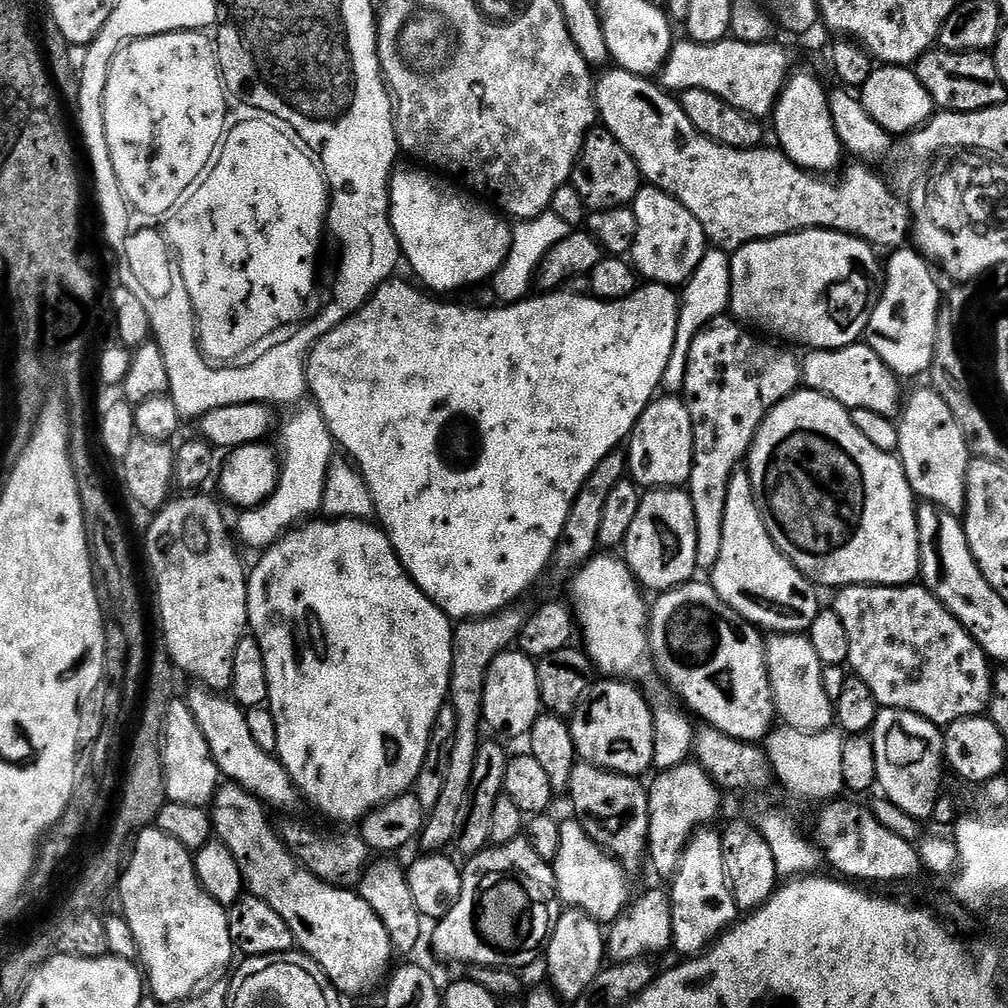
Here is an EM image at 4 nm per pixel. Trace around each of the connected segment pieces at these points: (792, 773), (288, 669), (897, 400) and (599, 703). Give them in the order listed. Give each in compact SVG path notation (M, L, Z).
M776 726L764 737L762 747L775 783L780 783L796 800L827 802L837 799L845 791L842 778L844 742L845 737L836 730L803 732L787 726Z
M313 519L287 531L261 556L264 557L248 576L248 627L258 646L262 646L262 658L266 658L267 707L272 709L274 722L278 726L275 755L280 765L290 774L297 793L303 799L305 796L322 815L329 816L332 820L341 820L344 824L355 825L373 808L381 808L386 802L413 791L428 753L432 728L448 700L453 621L412 581L383 528L367 520Z
M857 342L845 348L812 350L802 360L802 384L805 389L834 398L849 410L874 410L874 414L895 417L902 408L902 392L895 372L891 372L867 342Z
M600 678L597 681L584 693L570 717L576 755L581 761L605 768L608 772L643 777L643 772L648 767L653 767L656 758L656 717L653 705L644 701L644 696L636 689L639 687L635 683L620 678Z

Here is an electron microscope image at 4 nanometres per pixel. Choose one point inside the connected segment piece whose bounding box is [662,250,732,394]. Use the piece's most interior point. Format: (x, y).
(707, 295)

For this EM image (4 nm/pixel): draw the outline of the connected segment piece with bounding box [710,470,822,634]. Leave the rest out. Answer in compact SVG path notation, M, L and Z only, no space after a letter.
M737 470L728 483L726 514L722 522L722 554L718 554L718 562L710 570L710 576L712 589L719 594L722 602L730 605L743 620L748 620L768 634L807 633L814 618L822 611L822 604L816 597L817 589L812 581L781 554L770 538L764 520L760 517L756 497L752 495L752 480L744 470Z

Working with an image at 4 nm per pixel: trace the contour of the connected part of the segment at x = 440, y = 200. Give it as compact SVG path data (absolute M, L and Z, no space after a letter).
M397 167L393 171L390 181L392 229L400 243L400 255L406 264L412 267L413 274L417 276L415 279L425 289L436 294L456 292L459 288L468 288L471 284L482 283L483 280L484 283L491 281L492 277L499 272L500 267L504 265L504 259L508 257L508 251L512 245L512 228L510 224L507 224L509 221L503 215L493 211L487 203L465 194L459 187L451 188L447 184L447 182L449 183L447 179L428 170L420 171L424 172L415 172L412 168Z

